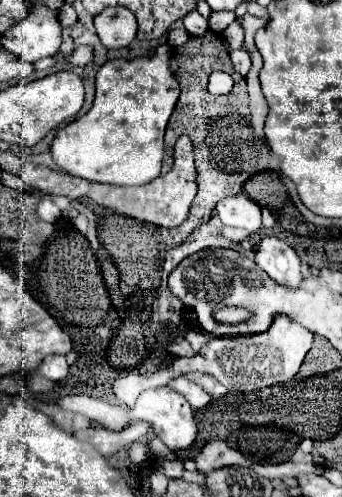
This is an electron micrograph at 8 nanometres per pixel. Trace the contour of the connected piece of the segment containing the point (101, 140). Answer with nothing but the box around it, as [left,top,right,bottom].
[51,44,179,186]

